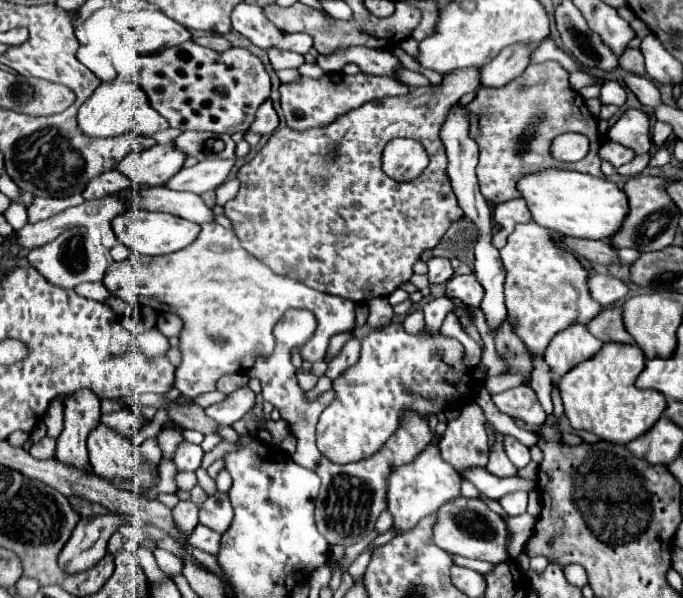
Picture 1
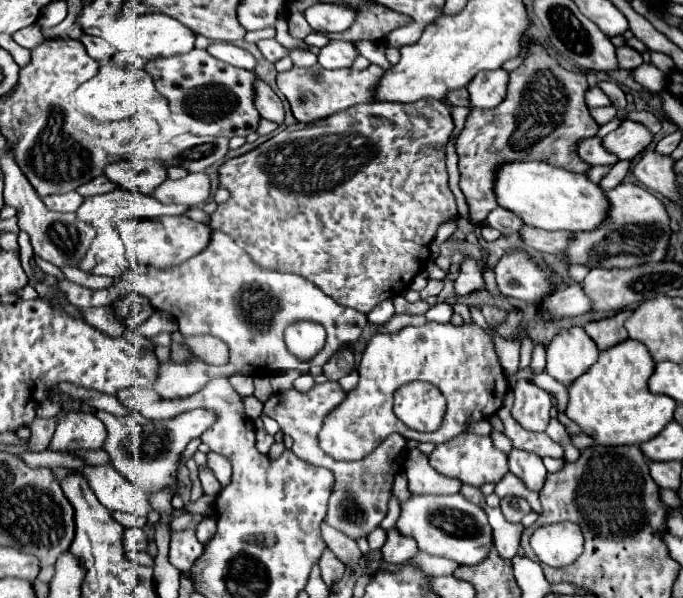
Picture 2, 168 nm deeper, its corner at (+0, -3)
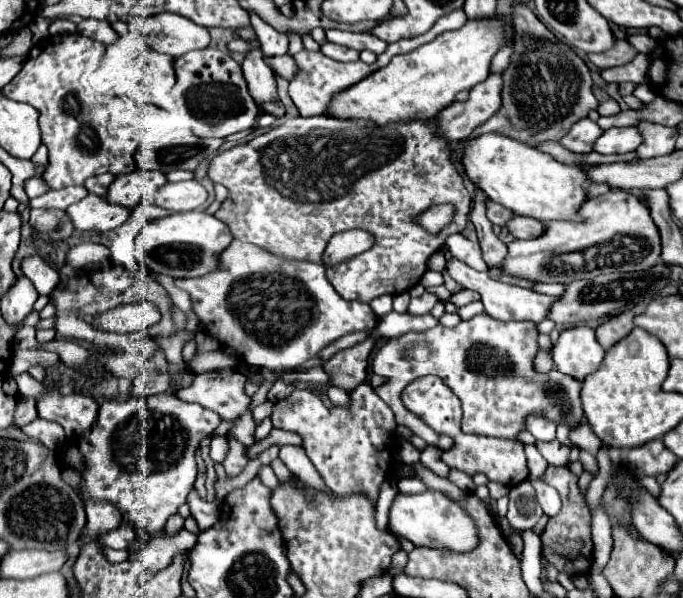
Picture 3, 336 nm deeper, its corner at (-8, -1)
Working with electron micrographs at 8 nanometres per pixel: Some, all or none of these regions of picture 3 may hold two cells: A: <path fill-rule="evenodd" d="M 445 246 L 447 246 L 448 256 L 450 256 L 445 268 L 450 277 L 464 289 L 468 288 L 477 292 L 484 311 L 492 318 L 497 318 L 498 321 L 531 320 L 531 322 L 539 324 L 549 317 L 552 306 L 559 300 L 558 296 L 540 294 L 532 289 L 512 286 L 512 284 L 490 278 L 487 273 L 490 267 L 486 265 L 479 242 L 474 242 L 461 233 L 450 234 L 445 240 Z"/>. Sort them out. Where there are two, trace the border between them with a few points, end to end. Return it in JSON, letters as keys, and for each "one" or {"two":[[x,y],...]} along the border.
{"A":{"two":[[449,257],[455,257],[476,270],[486,272]]}}

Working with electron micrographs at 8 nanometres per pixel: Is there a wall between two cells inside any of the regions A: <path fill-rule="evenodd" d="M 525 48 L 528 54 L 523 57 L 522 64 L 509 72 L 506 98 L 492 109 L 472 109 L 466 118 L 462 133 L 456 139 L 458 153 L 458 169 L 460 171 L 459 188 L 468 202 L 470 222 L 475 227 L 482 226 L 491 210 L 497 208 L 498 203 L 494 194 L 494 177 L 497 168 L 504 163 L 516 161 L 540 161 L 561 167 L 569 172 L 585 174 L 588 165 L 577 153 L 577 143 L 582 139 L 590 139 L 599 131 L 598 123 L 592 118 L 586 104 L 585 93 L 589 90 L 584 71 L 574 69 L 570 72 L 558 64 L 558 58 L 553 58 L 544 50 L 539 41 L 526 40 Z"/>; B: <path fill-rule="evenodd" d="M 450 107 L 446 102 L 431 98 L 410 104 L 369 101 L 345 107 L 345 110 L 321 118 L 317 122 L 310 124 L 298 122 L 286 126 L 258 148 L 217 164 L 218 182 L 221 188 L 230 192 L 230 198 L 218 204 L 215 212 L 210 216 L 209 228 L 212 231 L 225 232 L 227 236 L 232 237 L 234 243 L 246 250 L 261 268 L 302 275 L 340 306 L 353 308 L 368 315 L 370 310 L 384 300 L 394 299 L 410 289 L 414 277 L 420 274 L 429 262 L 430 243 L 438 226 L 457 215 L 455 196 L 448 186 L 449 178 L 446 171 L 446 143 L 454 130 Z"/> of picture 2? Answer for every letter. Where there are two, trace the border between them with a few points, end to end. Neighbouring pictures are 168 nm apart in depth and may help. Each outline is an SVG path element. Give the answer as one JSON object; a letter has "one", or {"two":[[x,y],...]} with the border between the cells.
{"A":"one","B":"one"}

